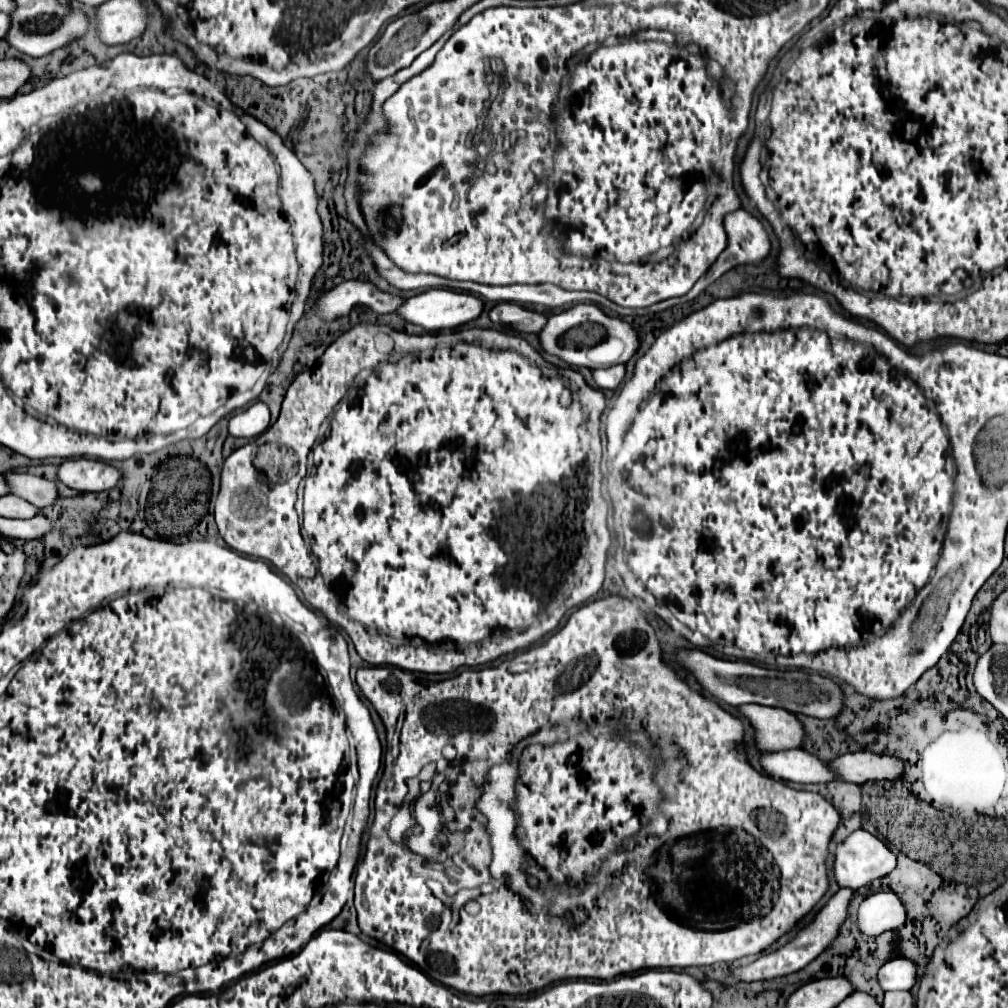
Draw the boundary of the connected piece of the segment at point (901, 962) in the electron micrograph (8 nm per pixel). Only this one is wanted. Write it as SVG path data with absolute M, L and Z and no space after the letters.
M898 955L880 967L878 981L884 991L908 991L916 983L916 963Z

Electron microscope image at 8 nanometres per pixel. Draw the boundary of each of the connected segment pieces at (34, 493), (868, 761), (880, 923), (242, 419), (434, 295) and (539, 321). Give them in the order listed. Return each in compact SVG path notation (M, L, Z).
M8 473L8 483L14 495L42 507L52 507L58 499L58 487L54 481L28 473Z
M868 751L846 753L834 759L830 765L844 781L860 785L868 781L898 781L904 777L904 761L892 755L878 755Z
M892 891L874 893L866 897L858 913L860 931L866 935L880 935L890 929L898 929L906 921L906 907Z
M258 401L254 403L252 407L236 413L232 419L230 419L230 435L234 437L246 437L246 439L252 439L252 437L258 437L260 433L264 433L270 425L270 411L268 411L268 405Z
M430 289L410 297L398 309L398 315L408 323L424 327L426 331L440 331L456 329L474 321L480 317L482 309L484 303L476 295L448 289Z
M512 303L494 305L494 309L490 311L490 319L498 327L504 327L504 329L510 327L512 331L518 331L518 333L538 333L540 329L544 329L548 321L544 313L530 311L530 309L524 309L522 305L512 305Z

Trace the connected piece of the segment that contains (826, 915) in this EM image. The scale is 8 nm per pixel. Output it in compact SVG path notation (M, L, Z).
M840 889L828 903L824 909L820 909L820 913L816 915L816 919L804 927L796 939L792 939L788 945L780 947L778 951L770 953L770 955L762 955L760 959L756 959L754 963L736 969L734 973L742 979L742 981L758 981L758 979L774 979L774 977L784 977L790 973L796 973L800 969L804 969L810 961L814 961L824 949L828 949L828 945L838 937L840 925L844 925L844 921L848 919L848 905L852 899L854 891L852 889Z

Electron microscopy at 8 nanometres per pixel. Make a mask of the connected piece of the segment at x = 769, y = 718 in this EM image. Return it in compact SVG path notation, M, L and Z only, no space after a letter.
M742 705L738 709L756 727L756 745L762 751L800 749L804 745L806 731L794 713L762 705Z

